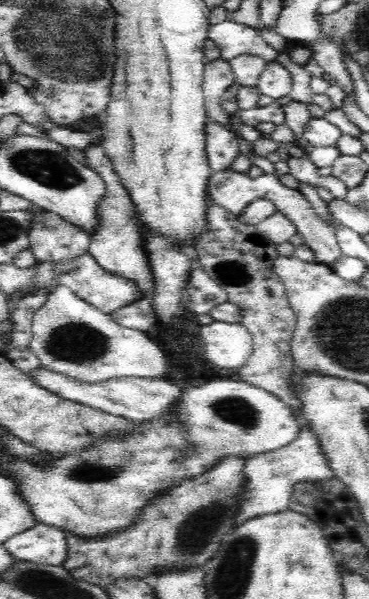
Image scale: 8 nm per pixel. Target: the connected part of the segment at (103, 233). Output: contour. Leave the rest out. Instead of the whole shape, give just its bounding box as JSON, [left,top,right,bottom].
[84,147,157,296]

